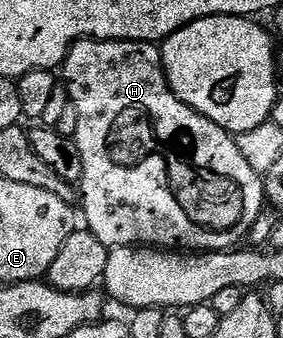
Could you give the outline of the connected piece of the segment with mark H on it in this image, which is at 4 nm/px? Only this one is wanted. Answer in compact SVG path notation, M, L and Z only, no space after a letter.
M79 39L66 55L64 64L64 86L70 95L71 104L80 113L80 121L76 125L76 133L72 136L75 145L80 149L80 161L84 161L84 173L80 184L80 203L86 214L85 226L101 241L105 247L136 247L149 245L159 249L181 249L186 253L205 253L207 251L229 251L237 248L247 238L253 222L264 210L264 179L258 175L248 161L244 161L244 153L240 153L238 140L220 125L216 125L208 117L193 111L187 103L180 101L170 88L166 79L166 71L162 68L162 53L155 44L133 43L127 39Z

